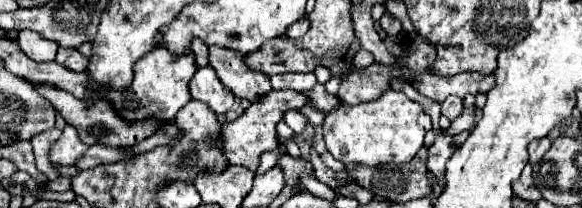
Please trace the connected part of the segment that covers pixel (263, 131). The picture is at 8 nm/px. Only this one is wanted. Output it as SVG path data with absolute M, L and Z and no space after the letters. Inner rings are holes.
M314 85L310 91L300 93L300 91L292 91L292 89L284 89L284 91L272 91L266 97L262 97L262 101L252 103L242 117L238 117L232 123L224 123L224 129L220 133L220 145L224 149L226 159L232 165L242 165L246 169L250 169L252 173L256 173L258 165L260 165L260 155L264 151L270 151L274 147L278 147L276 141L276 125L278 121L284 117L284 113L288 109L302 109L306 103L312 103L314 109L322 111L322 113L330 113L334 109L340 107L340 99L336 95L326 93L324 85Z

